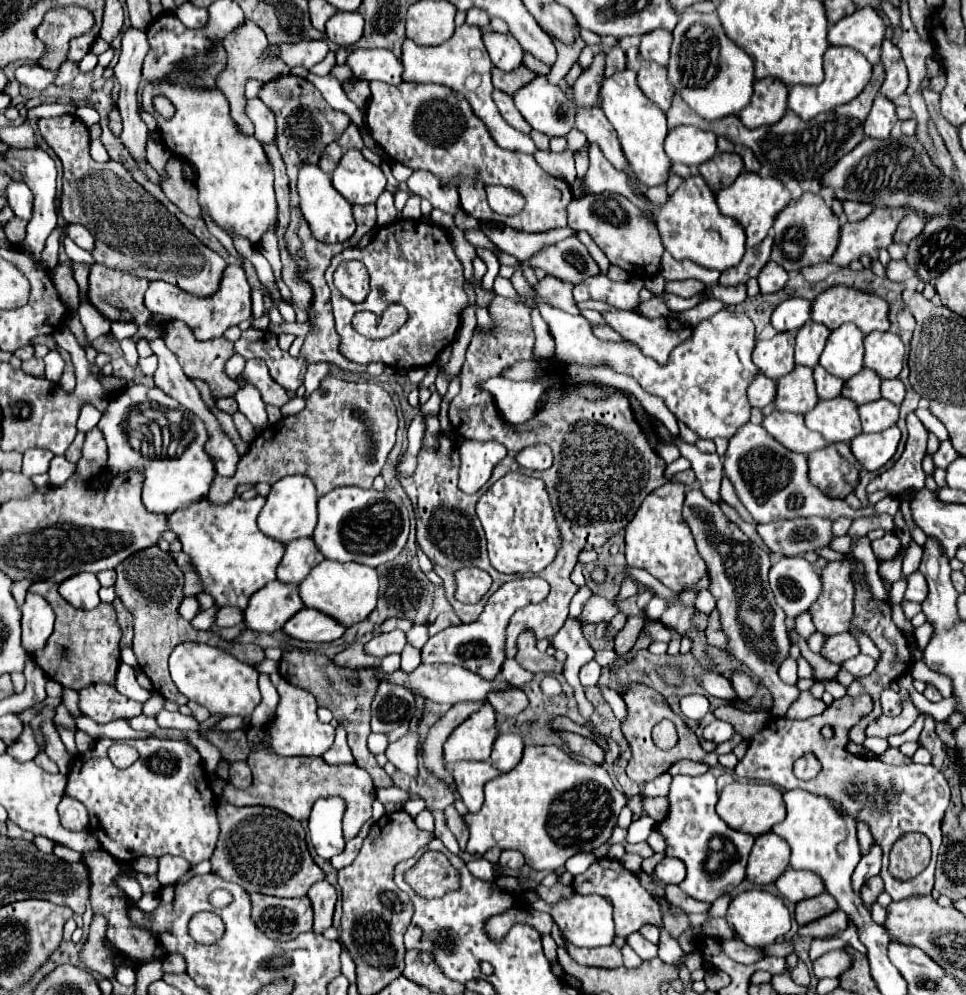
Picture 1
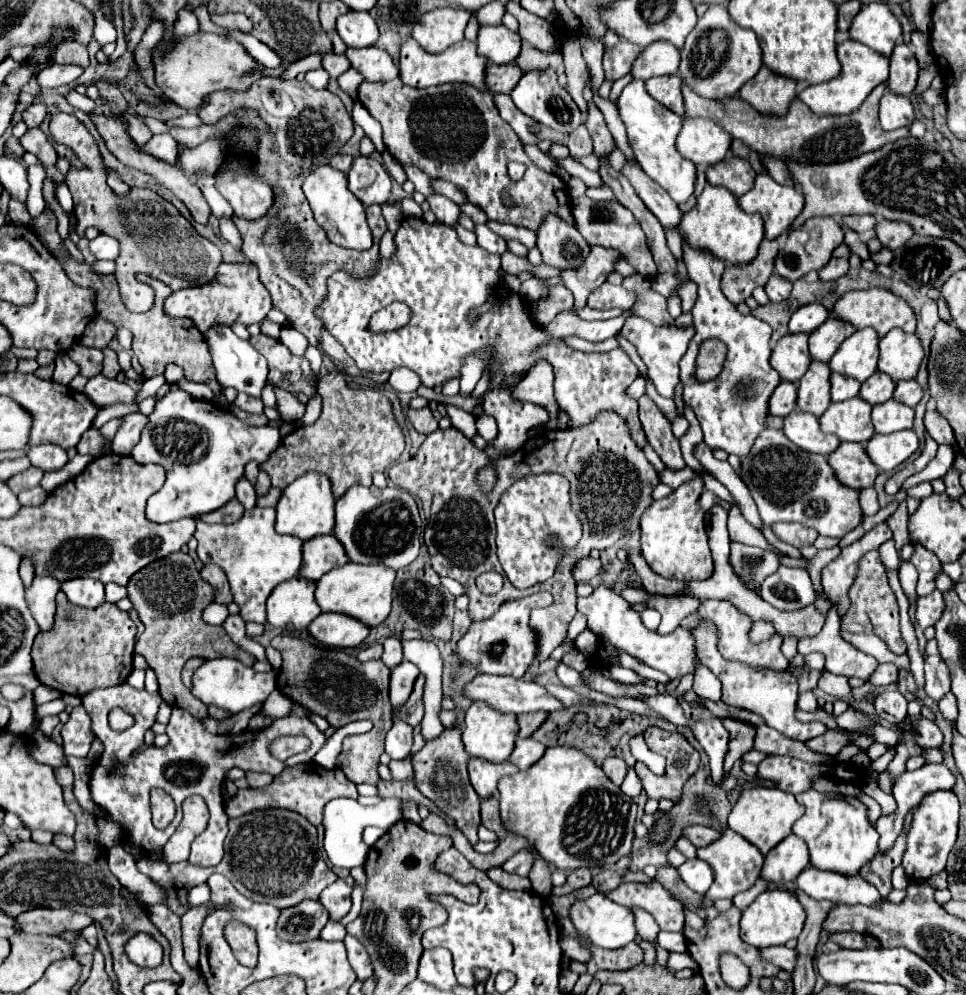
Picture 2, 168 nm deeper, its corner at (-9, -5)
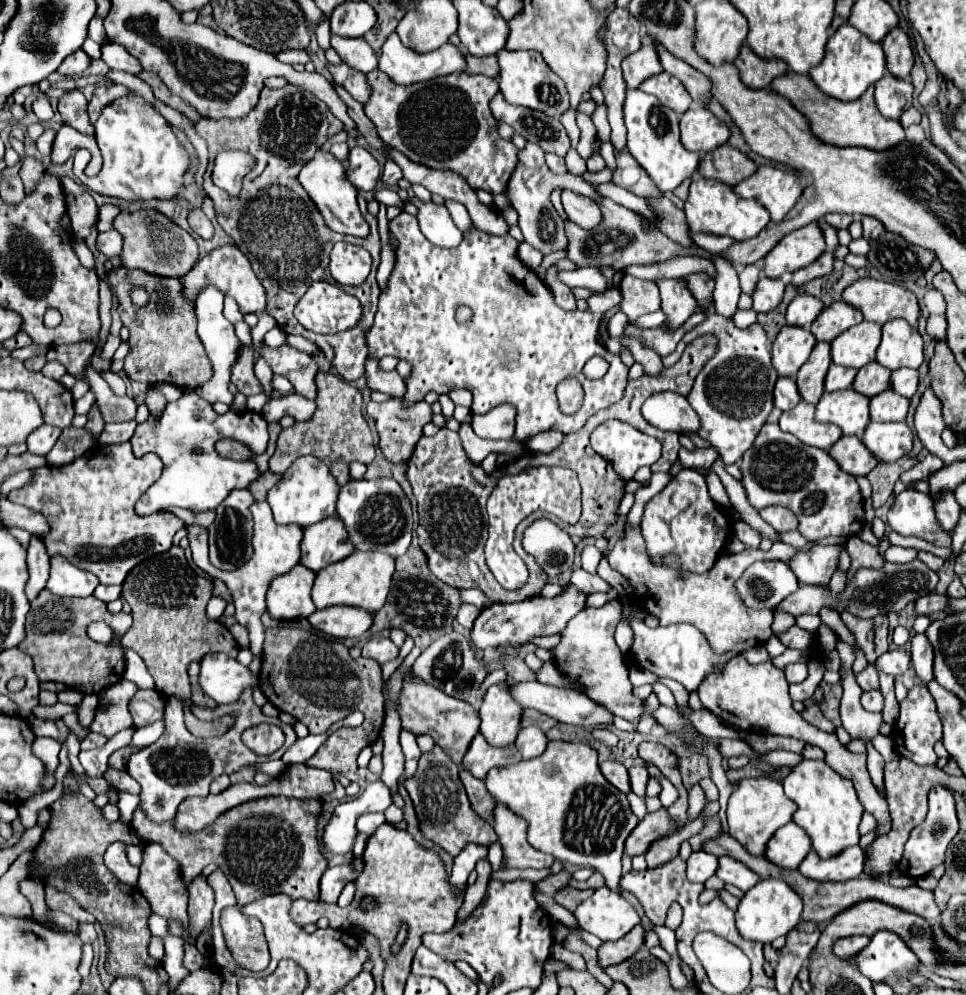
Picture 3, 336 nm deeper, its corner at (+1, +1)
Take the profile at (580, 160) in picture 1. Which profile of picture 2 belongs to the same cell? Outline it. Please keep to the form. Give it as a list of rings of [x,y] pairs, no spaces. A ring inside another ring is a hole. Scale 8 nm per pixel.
[[[580,125],[574,133],[568,135],[566,145],[568,145],[568,149],[570,149],[570,155],[574,155],[574,157],[586,157],[586,155],[592,155],[592,153],[594,153],[592,137],[588,135],[588,131],[586,131],[584,125]],[[578,131],[580,131],[582,135],[578,135]]]

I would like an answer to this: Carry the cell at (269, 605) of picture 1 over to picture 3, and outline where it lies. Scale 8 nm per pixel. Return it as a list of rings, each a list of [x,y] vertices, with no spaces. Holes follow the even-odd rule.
[[[296,565],[292,571],[276,577],[266,595],[272,619],[310,617],[310,613],[316,611],[316,605],[310,599],[314,577],[316,573],[304,565]]]

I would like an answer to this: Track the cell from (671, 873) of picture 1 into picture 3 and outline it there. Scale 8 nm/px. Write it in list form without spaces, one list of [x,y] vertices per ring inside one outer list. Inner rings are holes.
[[[694,851],[686,863],[688,863],[688,869],[686,869],[688,879],[694,883],[704,883],[718,869],[718,857],[706,851]]]

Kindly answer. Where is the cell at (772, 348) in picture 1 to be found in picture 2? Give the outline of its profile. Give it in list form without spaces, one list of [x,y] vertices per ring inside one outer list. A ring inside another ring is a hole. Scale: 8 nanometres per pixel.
[[[796,333],[782,337],[770,355],[772,367],[778,371],[778,375],[786,381],[798,381],[808,365],[810,365],[810,353],[808,353],[808,335]]]

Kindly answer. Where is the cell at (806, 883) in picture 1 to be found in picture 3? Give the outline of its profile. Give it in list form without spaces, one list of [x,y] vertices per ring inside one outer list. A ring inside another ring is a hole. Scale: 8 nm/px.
[[[858,845],[844,849],[842,853],[838,853],[838,857],[830,857],[826,861],[810,851],[800,863],[798,871],[814,881],[848,881],[860,877],[860,873],[864,871],[864,861],[866,855]]]

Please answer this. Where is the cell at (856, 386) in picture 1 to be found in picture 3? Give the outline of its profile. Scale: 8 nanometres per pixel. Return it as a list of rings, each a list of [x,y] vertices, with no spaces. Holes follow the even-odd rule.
[[[872,361],[858,371],[854,389],[866,397],[874,397],[890,387],[890,373],[892,373],[890,369],[886,369],[884,365],[878,365],[878,361]]]

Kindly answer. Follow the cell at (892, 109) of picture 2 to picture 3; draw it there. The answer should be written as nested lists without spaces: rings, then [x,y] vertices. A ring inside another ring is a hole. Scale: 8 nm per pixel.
[[[886,73],[876,83],[876,105],[878,111],[888,119],[900,119],[900,115],[912,107],[914,85],[906,79],[898,79],[892,73]]]

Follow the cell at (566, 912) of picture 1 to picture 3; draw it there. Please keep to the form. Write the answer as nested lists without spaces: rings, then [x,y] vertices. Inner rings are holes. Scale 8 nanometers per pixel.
[[[600,887],[574,911],[580,927],[602,941],[618,941],[640,923],[636,909],[616,891]]]

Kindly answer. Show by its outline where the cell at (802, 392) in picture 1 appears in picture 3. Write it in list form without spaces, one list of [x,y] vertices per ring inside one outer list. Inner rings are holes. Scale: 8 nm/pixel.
[[[822,341],[814,347],[810,359],[806,361],[806,365],[802,365],[802,369],[796,375],[796,383],[800,389],[800,395],[804,401],[816,405],[824,393],[824,377],[828,373],[828,367],[832,363],[830,357],[830,343]]]

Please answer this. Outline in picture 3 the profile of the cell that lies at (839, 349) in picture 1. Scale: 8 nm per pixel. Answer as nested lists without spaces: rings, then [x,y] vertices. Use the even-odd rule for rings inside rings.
[[[862,321],[850,327],[832,341],[832,361],[842,367],[860,369],[876,359],[876,349],[880,345],[882,325]]]

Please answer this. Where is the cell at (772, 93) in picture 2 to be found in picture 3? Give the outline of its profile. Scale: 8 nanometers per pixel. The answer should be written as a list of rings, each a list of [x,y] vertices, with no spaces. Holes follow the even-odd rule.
[[[742,45],[740,53],[738,53],[738,61],[734,61],[734,65],[740,71],[740,79],[744,85],[748,85],[750,89],[766,89],[774,77],[782,75],[788,71],[788,65],[782,61],[766,61],[762,57],[758,57],[748,45]]]

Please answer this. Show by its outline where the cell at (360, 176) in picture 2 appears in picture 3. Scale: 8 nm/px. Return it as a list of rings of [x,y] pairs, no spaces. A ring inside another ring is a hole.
[[[352,147],[346,163],[348,163],[346,165],[348,181],[356,189],[360,189],[360,191],[374,191],[376,189],[376,181],[380,177],[380,165],[372,157],[370,151],[366,151],[364,147]]]

